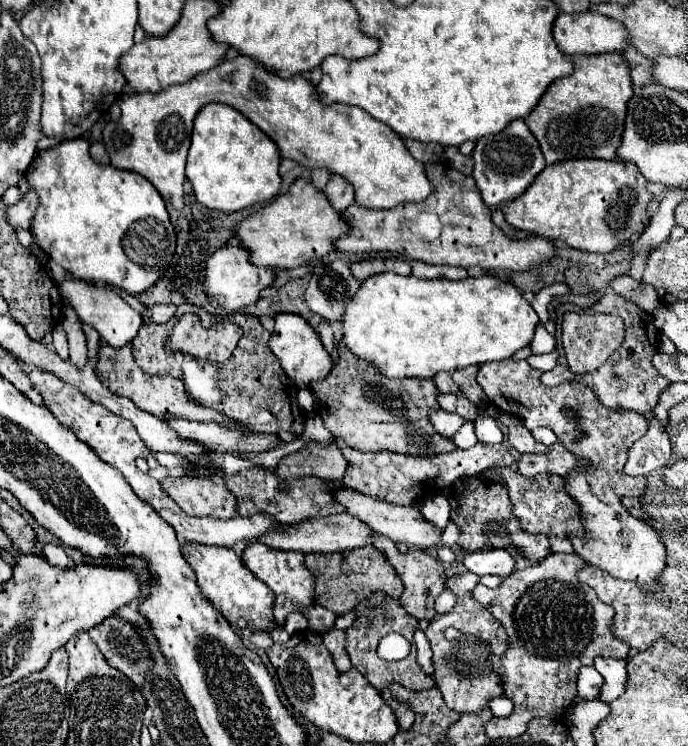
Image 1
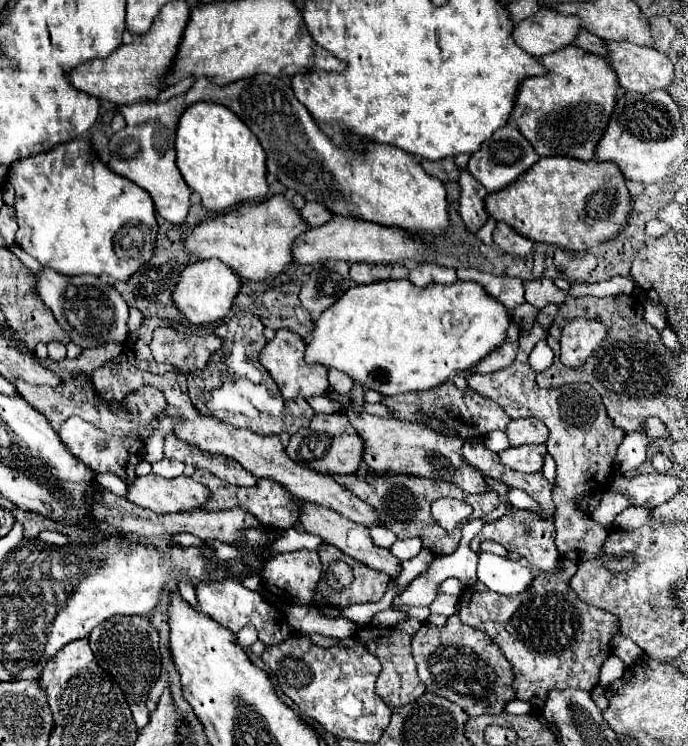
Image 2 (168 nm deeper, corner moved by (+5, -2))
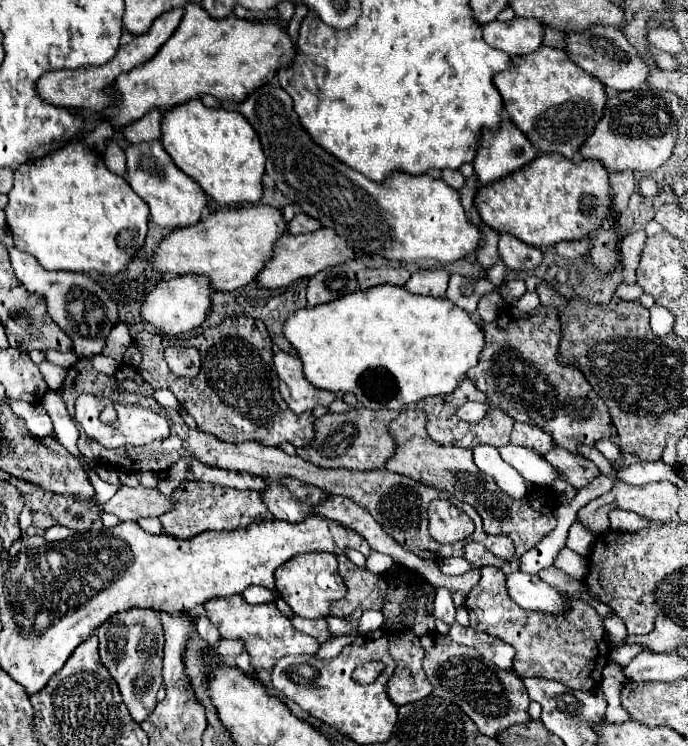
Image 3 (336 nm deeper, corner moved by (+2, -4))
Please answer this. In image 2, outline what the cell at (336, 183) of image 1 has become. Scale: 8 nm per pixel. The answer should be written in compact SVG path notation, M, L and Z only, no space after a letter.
M307 202L303 208L301 208L301 218L305 220L305 224L307 226L311 226L311 228L317 228L317 226L323 226L325 222L329 222L331 220L331 214L329 214L329 210L325 208L325 206L321 206L321 204L317 204L317 202Z

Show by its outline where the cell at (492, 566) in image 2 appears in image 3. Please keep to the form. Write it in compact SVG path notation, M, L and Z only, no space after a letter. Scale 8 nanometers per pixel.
M520 570L506 576L506 590L508 596L526 610L546 610L558 614L568 608L556 588L548 586L544 580L540 580L540 576L524 574Z

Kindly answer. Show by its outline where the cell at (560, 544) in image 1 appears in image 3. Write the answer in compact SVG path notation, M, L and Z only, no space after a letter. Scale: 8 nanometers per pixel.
M406 410L400 412L396 420L388 424L388 434L392 436L396 444L396 452L388 458L386 470L398 472L404 476L410 476L419 482L426 482L432 488L438 488L442 492L448 492L456 496L462 502L468 502L478 510L484 522L484 532L486 534L498 534L498 536L508 536L514 542L514 560L512 562L498 562L500 570L504 574L510 574L518 570L516 560L528 552L530 548L538 546L542 538L546 538L556 527L556 519L552 516L556 508L556 496L546 490L542 498L534 496L524 496L522 500L512 500L506 494L502 494L492 478L486 478L484 472L478 470L478 466L472 460L472 450L470 448L458 448L458 446L442 446L434 442L428 432L426 432L426 414L422 410Z

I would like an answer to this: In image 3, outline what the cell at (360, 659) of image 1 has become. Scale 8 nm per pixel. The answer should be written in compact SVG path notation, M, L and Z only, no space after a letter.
M406 630L406 634L390 634L390 656L396 662L396 670L386 684L386 692L396 706L416 702L432 692L432 686L422 670L424 648L412 630Z

